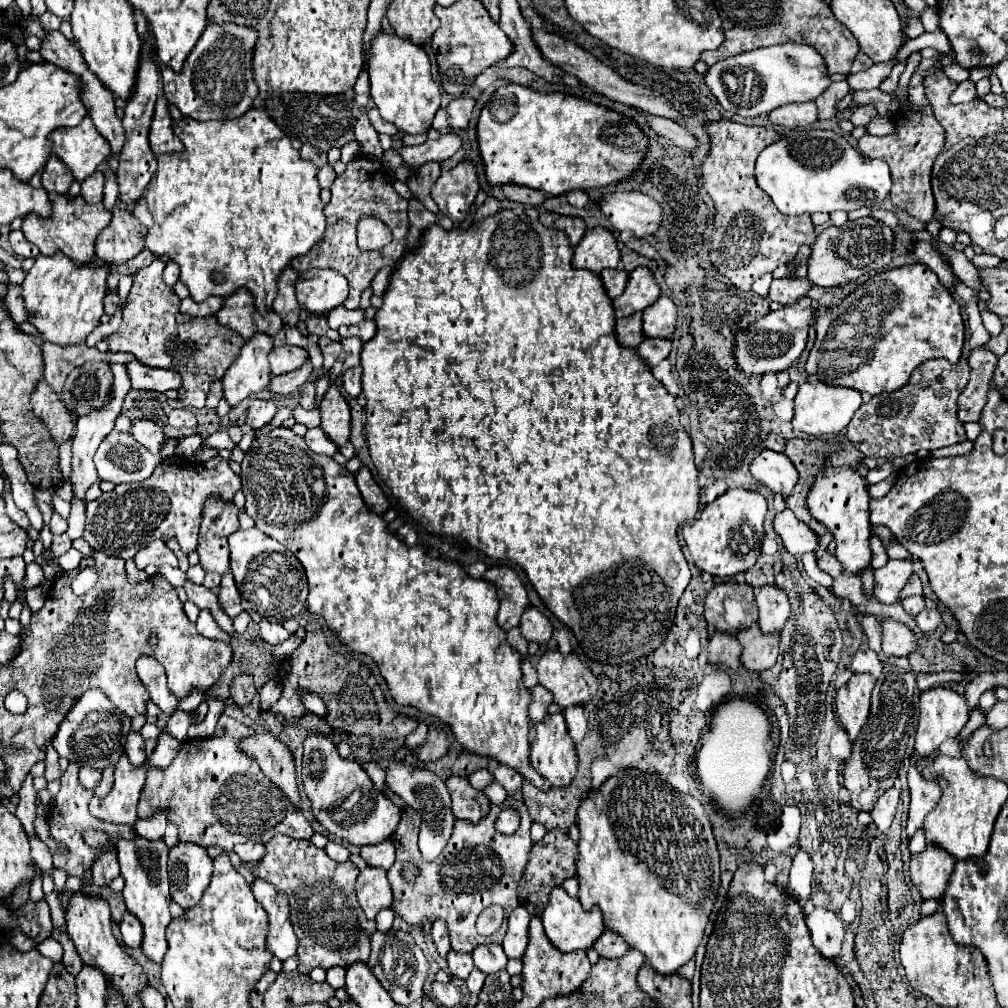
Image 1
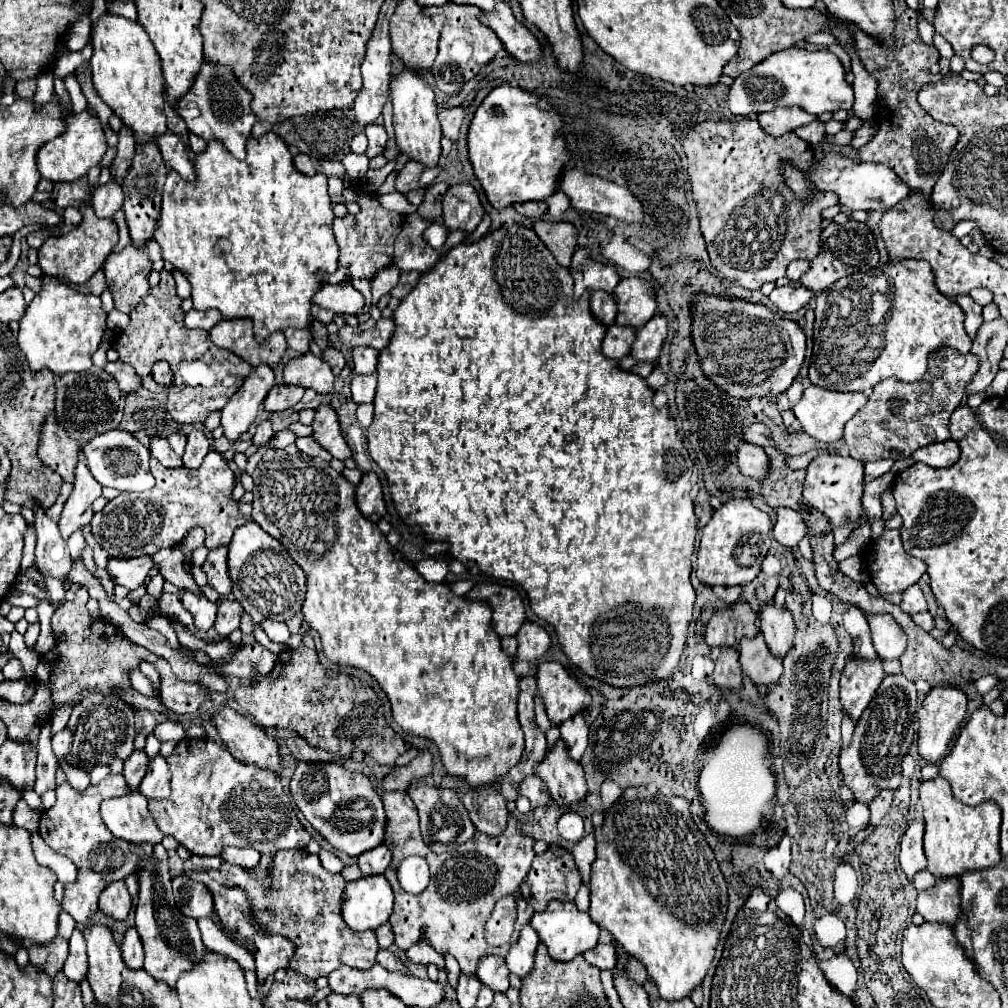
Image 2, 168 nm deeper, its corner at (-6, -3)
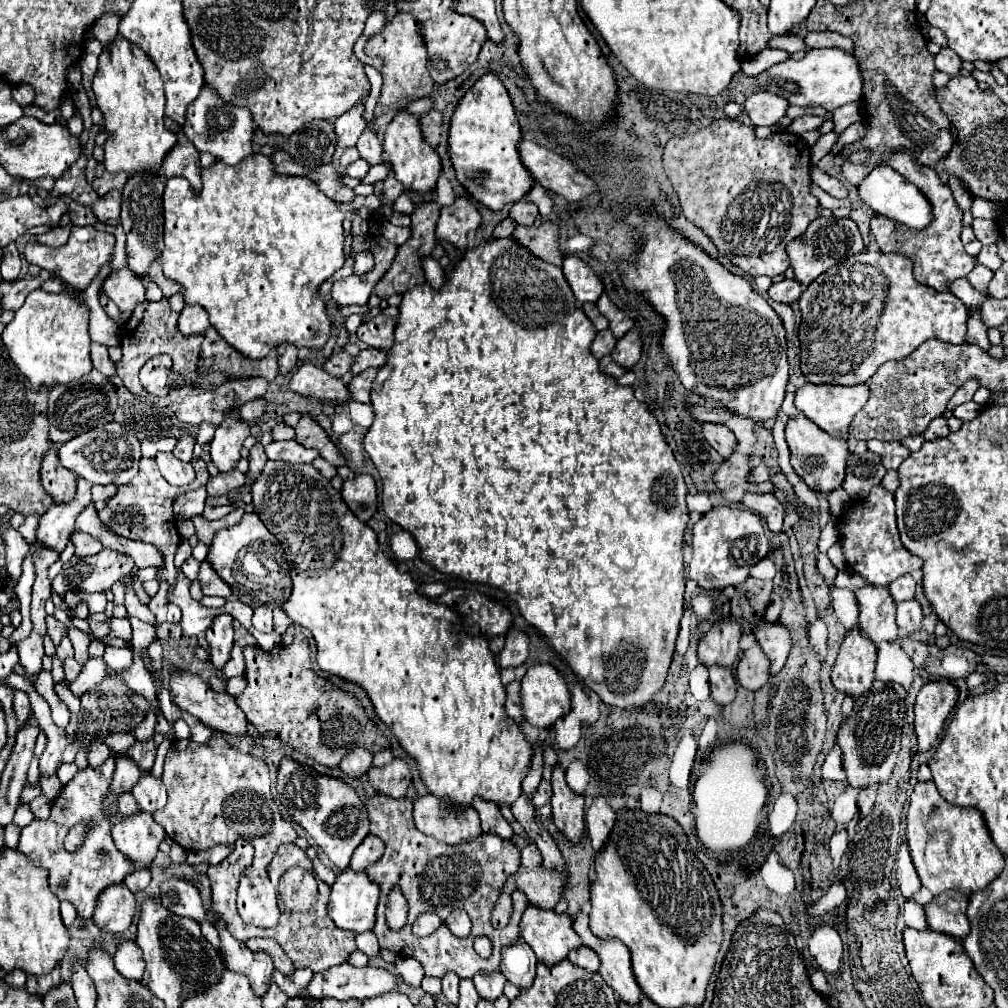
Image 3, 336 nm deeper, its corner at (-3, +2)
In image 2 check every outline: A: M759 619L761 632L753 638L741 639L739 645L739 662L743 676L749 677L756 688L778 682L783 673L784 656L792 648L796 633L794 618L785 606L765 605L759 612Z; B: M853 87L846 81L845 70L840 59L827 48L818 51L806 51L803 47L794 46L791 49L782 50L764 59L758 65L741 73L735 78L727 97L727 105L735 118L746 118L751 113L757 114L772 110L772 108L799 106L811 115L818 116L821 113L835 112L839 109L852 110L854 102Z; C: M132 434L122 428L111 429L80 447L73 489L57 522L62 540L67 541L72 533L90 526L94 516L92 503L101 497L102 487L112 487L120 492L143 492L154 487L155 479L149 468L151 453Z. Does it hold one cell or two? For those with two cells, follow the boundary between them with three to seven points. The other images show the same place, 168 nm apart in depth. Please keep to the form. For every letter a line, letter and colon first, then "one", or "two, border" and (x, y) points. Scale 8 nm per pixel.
A: two, border (761, 632), (760, 634), (771, 654), (782, 660)
B: one
C: two, border (80, 451), (84, 457), (86, 468), (102, 486)

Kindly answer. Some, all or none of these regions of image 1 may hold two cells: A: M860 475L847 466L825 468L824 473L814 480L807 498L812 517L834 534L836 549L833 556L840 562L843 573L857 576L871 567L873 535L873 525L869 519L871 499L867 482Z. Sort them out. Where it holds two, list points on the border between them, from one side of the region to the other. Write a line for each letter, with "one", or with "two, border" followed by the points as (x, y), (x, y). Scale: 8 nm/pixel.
A: one

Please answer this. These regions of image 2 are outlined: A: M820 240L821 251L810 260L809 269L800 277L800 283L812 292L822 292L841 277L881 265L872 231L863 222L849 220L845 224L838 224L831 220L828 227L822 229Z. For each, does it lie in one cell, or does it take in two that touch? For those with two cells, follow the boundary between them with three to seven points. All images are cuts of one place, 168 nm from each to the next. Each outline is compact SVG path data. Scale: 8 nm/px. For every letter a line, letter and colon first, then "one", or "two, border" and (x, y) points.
A: one

